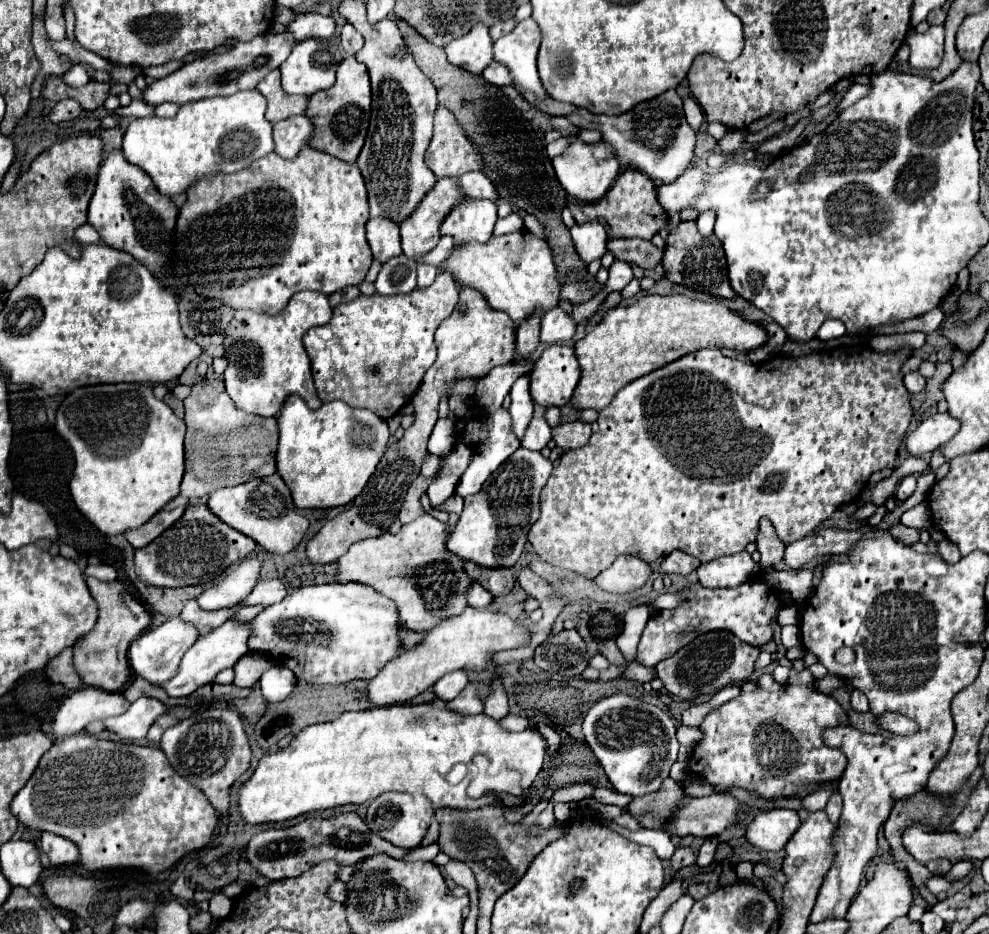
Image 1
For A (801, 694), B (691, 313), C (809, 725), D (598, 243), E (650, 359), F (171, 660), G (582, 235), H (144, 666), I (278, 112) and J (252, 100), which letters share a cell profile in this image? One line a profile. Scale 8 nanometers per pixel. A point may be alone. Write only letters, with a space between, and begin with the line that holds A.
A C
B E
D G
F H
I
J

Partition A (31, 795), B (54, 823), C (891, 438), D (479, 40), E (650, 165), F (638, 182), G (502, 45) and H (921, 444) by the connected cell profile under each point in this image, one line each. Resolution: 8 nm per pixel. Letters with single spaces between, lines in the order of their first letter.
A B
C
D
E
F
G
H

